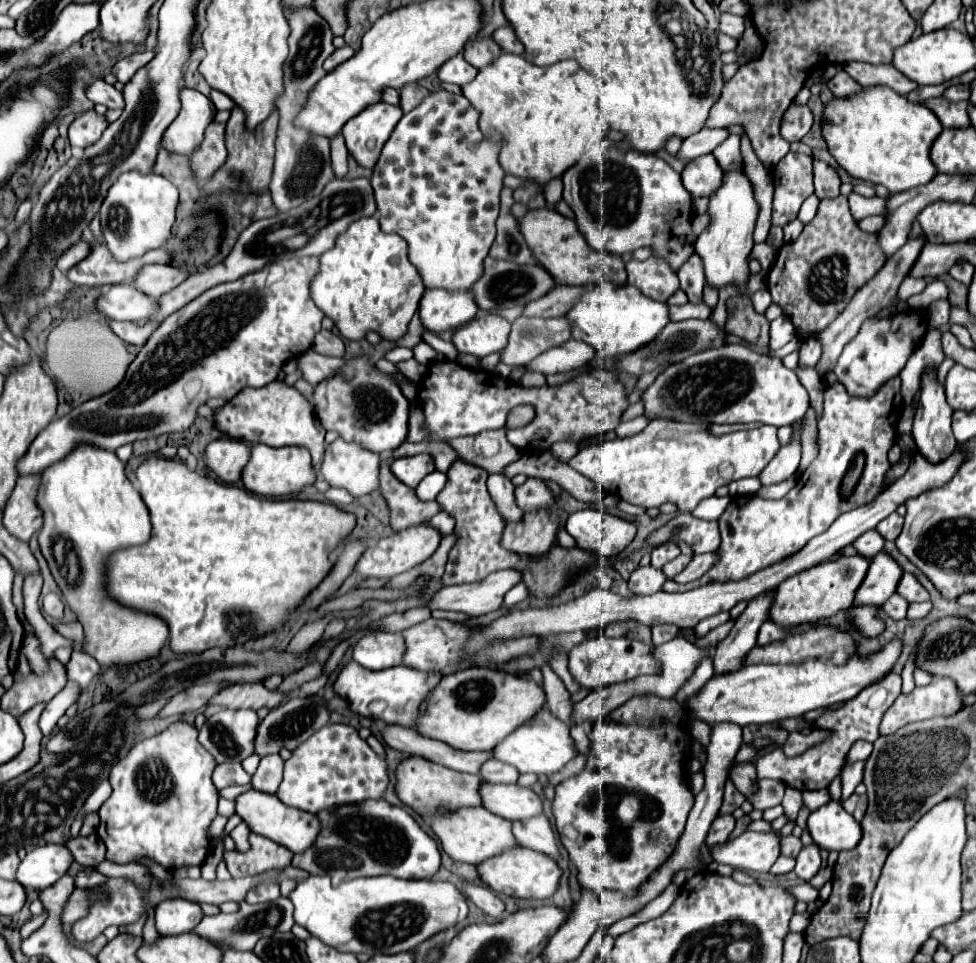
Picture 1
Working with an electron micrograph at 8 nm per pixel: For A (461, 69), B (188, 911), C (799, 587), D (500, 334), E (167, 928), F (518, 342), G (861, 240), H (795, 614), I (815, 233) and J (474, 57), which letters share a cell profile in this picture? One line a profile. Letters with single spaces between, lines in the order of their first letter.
A
B E
C H
D
F
G I
J

